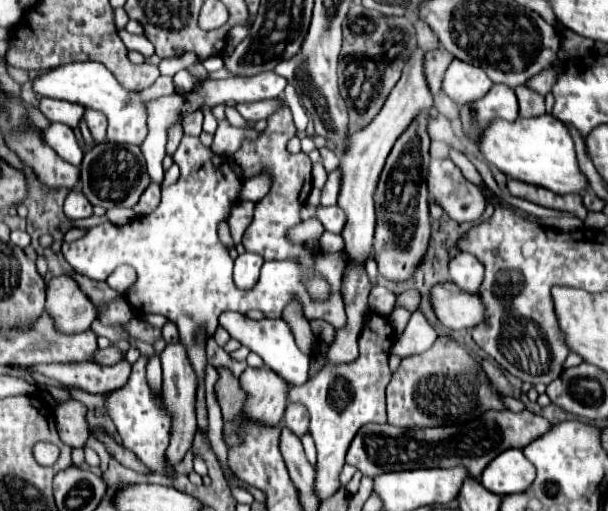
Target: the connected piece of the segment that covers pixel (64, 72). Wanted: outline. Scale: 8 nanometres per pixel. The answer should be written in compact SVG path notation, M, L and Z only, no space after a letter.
M70 62L56 68L50 68L48 72L36 76L32 80L32 90L38 96L44 98L56 98L66 100L72 104L80 104L84 108L92 108L102 112L108 118L108 140L118 144L132 144L140 146L148 134L146 110L144 104L148 100L174 94L172 78L160 76L154 86L150 86L144 92L128 92L118 86L116 78L98 62Z

